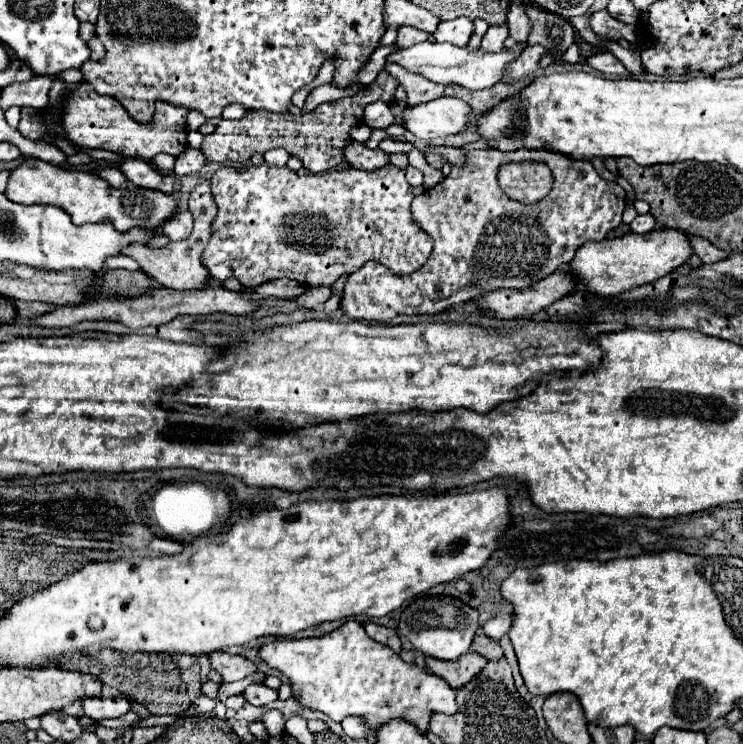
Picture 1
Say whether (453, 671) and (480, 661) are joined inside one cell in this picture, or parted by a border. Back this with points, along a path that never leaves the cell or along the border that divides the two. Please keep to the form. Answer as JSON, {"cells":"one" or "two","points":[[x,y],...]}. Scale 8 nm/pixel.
{"cells":"one","points":[[453,672],[458,681]]}

